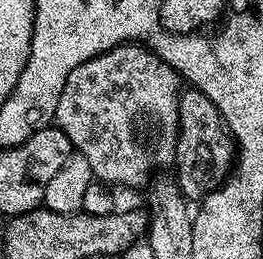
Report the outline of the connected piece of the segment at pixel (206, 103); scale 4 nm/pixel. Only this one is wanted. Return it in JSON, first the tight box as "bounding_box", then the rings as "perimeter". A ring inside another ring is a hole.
{"bounding_box":[172,87,236,199],"perimeter":[[[193,87],[178,94],[178,138],[172,176],[187,199],[201,199],[230,176],[236,160],[234,138],[226,132],[212,99]]]}

